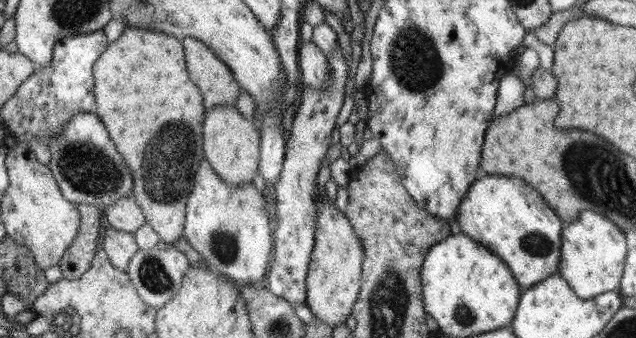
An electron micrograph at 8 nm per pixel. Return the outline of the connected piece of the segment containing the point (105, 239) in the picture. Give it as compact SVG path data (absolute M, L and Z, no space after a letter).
M109 226L103 228L100 246L112 265L125 272L132 256L139 250L134 234Z

